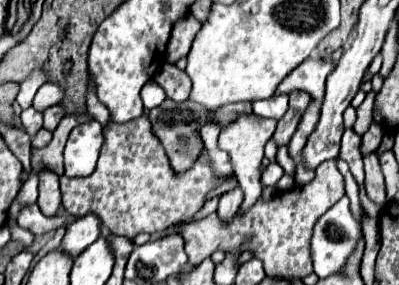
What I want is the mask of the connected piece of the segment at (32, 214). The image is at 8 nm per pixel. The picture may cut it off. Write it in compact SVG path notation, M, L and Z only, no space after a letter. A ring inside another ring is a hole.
M36 203L24 207L24 211L20 211L20 215L18 215L18 219L16 219L18 227L22 227L22 229L26 229L26 231L32 231L34 235L44 235L44 233L56 231L58 227L66 227L66 225L70 225L72 221L76 221L76 217L70 217L70 219L68 219L66 215L46 217Z

